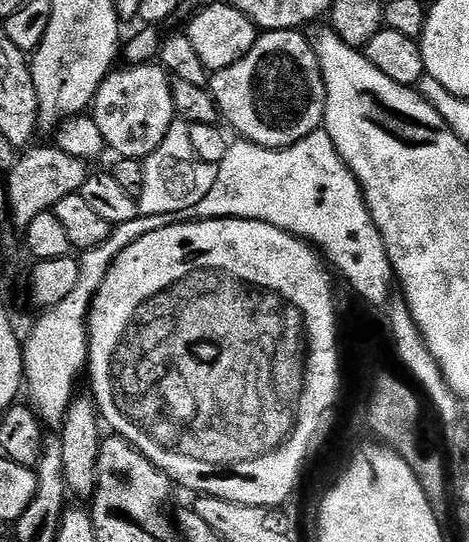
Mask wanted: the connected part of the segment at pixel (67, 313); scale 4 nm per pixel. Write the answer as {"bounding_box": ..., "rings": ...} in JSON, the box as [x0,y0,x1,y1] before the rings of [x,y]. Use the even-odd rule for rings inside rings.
{"bounding_box":[24,213,175,427],"rings":[[[173,213],[151,217],[139,215],[136,219],[132,219],[132,223],[117,226],[110,237],[104,243],[100,243],[100,247],[85,250],[78,261],[78,278],[74,290],[65,299],[60,299],[60,303],[45,310],[41,314],[43,317],[35,323],[30,338],[27,341],[25,338],[24,385],[27,390],[30,388],[29,400],[33,408],[44,418],[45,424],[47,421],[54,427],[61,426],[70,402],[76,396],[74,384],[78,381],[78,372],[81,369],[83,372],[88,361],[90,305],[94,301],[94,292],[100,287],[111,263],[118,257],[120,251],[124,251],[136,239],[140,239],[146,233],[163,229],[165,225],[173,225],[175,221]]]}

